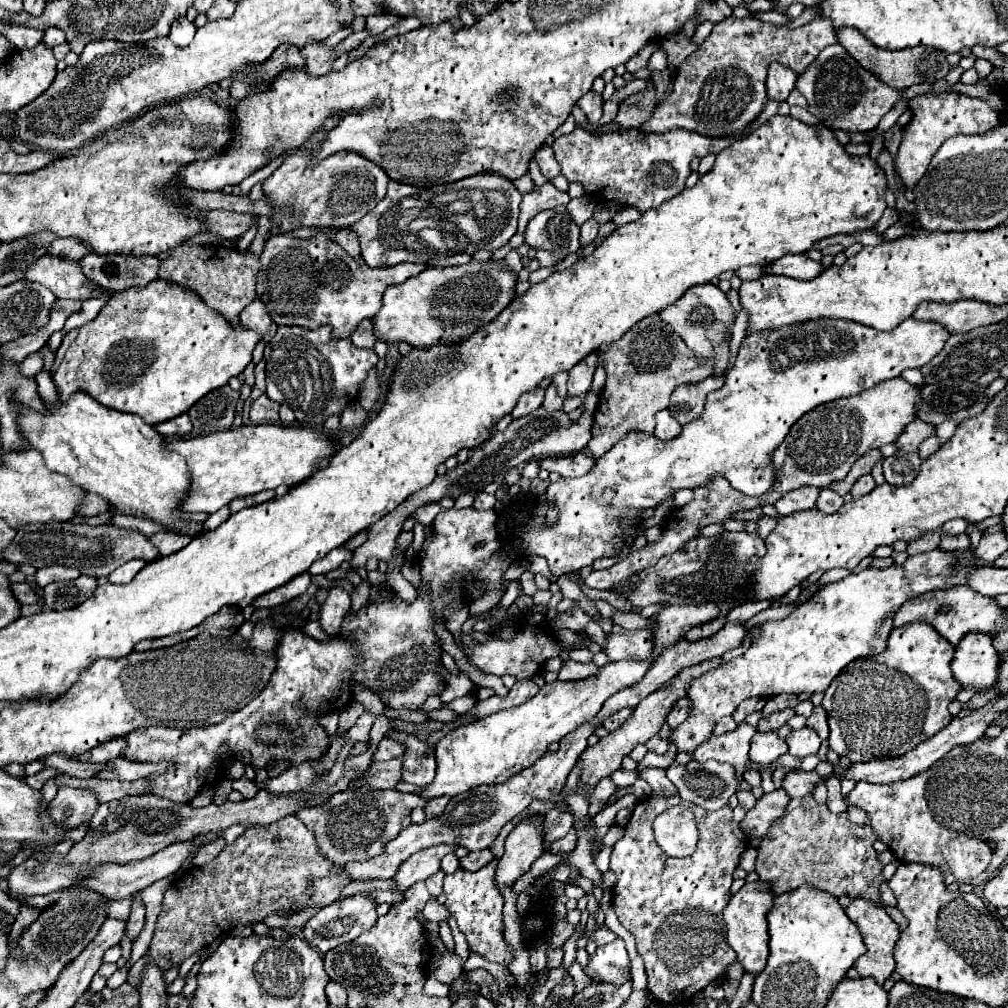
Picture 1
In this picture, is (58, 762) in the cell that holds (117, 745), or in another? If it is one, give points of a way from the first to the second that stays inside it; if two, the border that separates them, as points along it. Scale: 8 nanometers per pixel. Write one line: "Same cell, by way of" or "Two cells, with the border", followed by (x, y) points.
Two cells, with the border (80, 757), (81, 760), (90, 760), (92, 763), (101, 763), (105, 766)

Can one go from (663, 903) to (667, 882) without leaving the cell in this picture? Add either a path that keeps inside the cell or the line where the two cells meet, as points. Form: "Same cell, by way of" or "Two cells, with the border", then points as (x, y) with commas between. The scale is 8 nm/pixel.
Same cell, by way of (668, 893)

